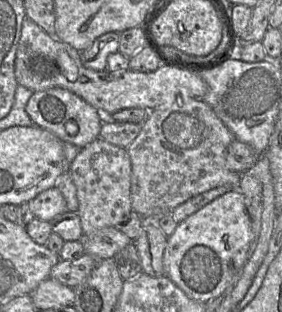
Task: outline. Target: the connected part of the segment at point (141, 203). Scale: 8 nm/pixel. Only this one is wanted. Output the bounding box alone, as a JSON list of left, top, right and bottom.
[126,99,243,218]

